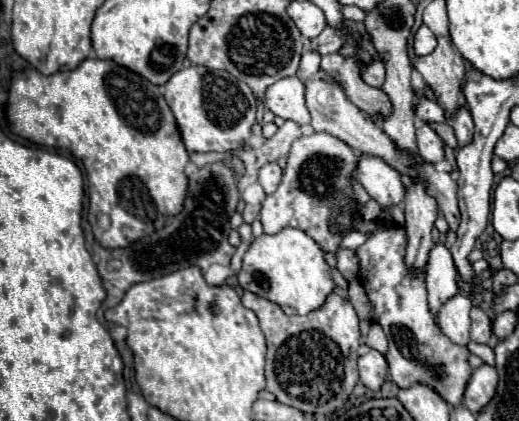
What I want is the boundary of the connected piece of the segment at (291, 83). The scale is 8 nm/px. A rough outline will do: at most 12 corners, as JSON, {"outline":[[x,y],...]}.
{"outline":[[305,82],[269,86],[265,106],[279,118],[309,122]]}

